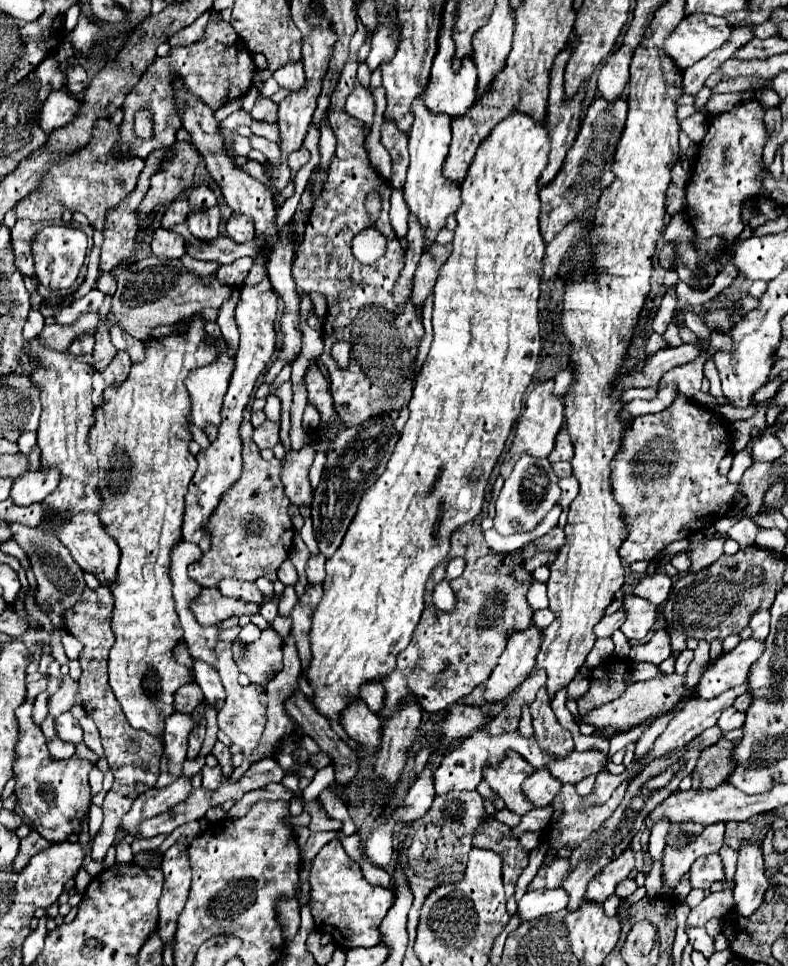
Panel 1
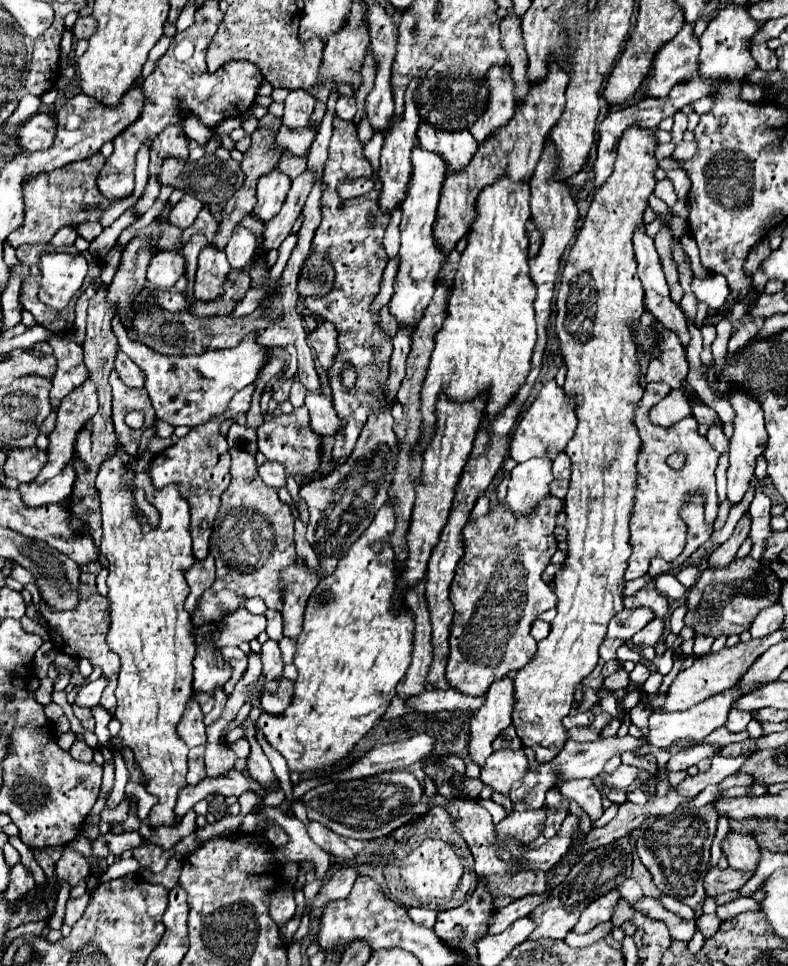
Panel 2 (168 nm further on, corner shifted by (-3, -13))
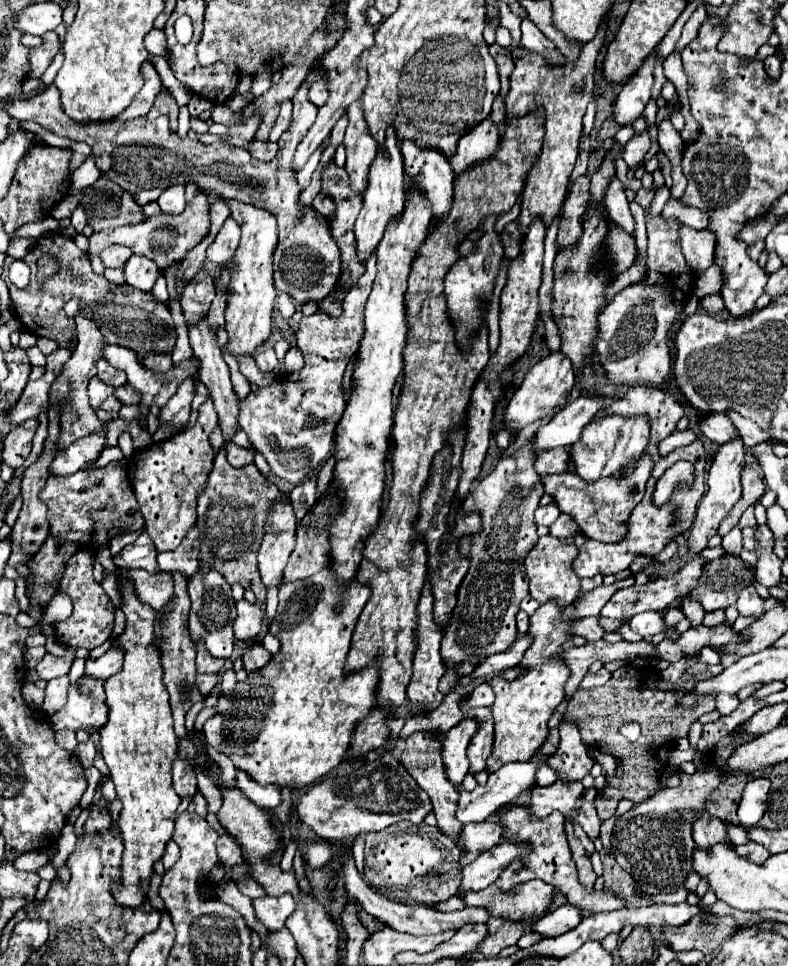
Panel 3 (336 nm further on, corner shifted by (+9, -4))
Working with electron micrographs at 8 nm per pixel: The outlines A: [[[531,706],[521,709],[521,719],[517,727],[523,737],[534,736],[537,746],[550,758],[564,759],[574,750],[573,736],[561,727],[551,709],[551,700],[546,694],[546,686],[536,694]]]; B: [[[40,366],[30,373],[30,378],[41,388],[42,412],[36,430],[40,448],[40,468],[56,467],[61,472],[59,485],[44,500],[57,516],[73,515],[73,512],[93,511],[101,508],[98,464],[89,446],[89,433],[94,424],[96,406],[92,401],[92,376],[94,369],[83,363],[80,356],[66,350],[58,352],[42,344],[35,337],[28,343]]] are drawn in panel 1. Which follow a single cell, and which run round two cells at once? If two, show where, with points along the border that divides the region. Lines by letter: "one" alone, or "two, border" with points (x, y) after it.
A: two, border (529, 706), (532, 727), (534, 729), (533, 735)
B: one

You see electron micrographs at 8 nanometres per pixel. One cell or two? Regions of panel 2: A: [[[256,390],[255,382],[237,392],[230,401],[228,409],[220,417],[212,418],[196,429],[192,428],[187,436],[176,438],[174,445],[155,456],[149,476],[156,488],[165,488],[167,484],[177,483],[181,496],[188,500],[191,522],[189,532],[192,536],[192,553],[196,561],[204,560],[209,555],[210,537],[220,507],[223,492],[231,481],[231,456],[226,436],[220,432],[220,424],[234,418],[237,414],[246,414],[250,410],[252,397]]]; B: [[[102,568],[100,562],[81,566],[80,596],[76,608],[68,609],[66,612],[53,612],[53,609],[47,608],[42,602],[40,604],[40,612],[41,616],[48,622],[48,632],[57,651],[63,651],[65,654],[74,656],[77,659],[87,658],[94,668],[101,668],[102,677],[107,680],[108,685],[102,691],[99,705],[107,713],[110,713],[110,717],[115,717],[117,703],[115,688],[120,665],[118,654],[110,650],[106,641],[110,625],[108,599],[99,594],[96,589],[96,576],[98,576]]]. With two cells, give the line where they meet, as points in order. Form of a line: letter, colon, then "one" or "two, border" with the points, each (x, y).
A: one
B: one

